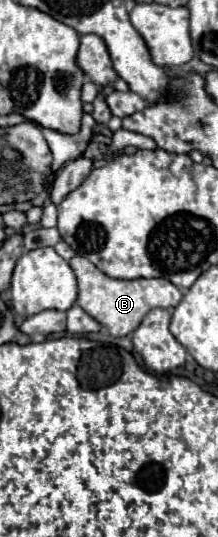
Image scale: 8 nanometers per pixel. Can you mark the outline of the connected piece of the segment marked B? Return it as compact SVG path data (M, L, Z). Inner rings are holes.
M75 256L69 260L77 282L79 282L79 296L77 304L91 314L101 326L109 330L111 336L127 336L131 334L143 320L143 316L153 308L175 308L183 294L181 290L165 278L135 278L135 280L117 280L105 276L97 266L93 266L87 258Z

